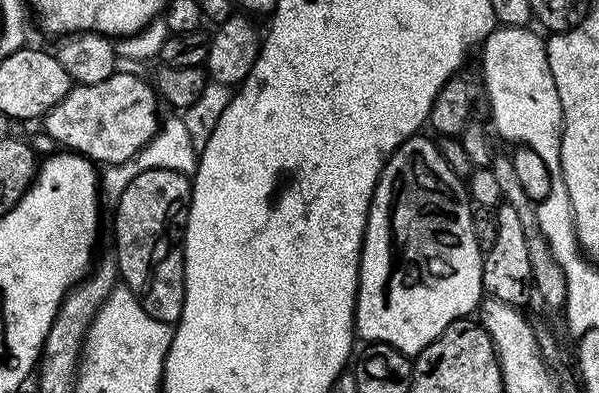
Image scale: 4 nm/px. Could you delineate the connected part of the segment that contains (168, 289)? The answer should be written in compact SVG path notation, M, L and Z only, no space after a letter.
M148 169L139 175L135 175L135 179L131 179L131 183L127 183L123 195L116 198L115 201L117 214L113 217L113 241L117 244L115 264L120 280L137 296L137 301L143 307L143 311L147 311L147 315L151 315L151 319L159 319L167 326L172 326L181 318L183 303L185 302L185 224L189 218L189 208L191 207L192 198L193 183L186 174L180 173L179 171L171 171L170 169Z

